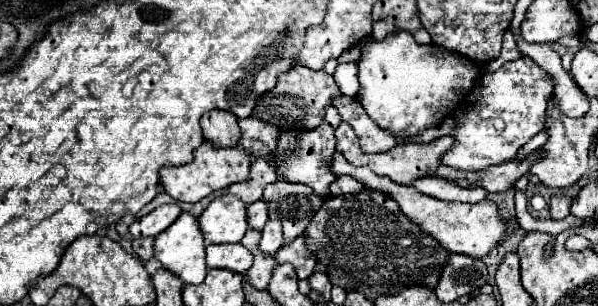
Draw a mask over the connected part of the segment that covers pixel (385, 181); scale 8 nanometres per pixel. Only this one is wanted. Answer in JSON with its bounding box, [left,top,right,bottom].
[331,153,505,259]

